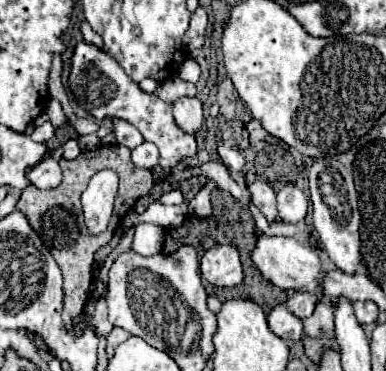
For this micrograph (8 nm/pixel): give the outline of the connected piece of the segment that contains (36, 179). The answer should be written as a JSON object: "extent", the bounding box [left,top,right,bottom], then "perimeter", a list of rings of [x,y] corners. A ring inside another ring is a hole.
{"extent":[27,156,61,190],"perimeter":[[[45,156],[37,166],[33,166],[27,174],[29,182],[35,184],[41,190],[49,190],[55,188],[61,182],[61,168],[59,162],[51,156]]]}

